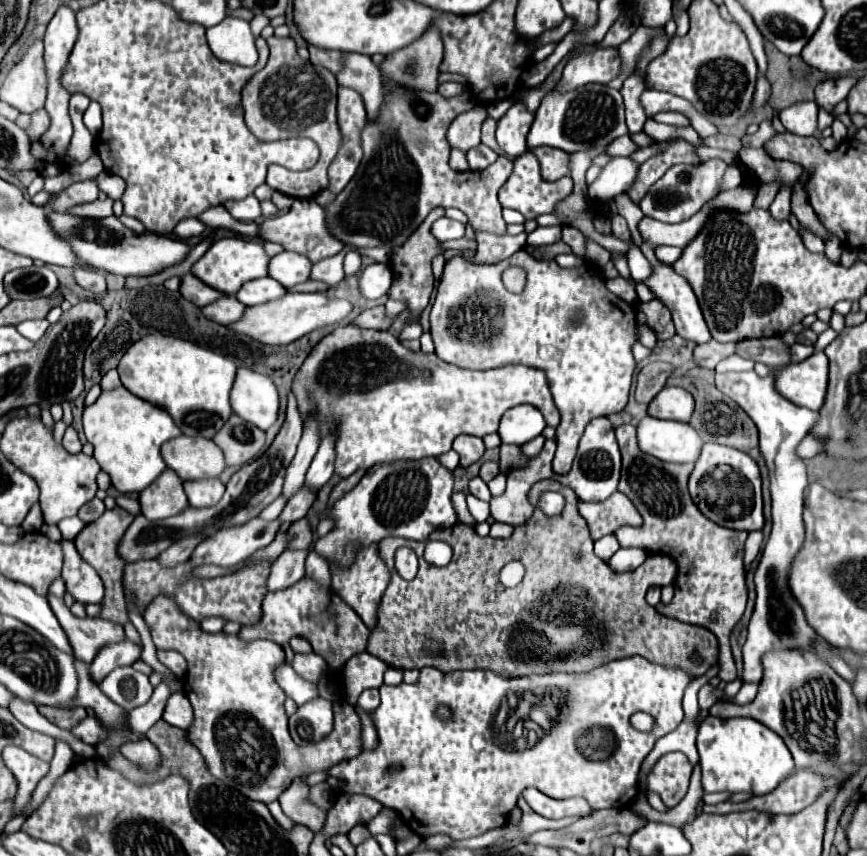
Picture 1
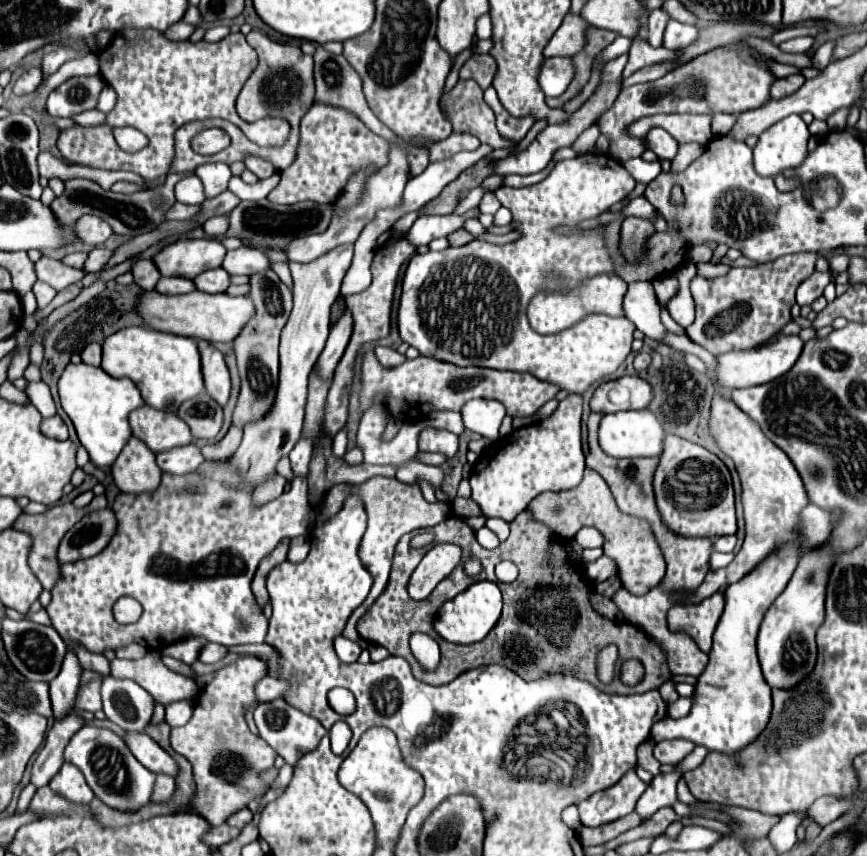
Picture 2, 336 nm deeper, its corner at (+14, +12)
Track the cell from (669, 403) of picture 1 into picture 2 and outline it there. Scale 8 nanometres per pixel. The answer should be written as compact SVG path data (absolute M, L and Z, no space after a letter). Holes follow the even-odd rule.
M623 376L601 384L593 398L591 410L601 414L611 414L619 410L641 410L653 400L653 388L647 380L639 376Z

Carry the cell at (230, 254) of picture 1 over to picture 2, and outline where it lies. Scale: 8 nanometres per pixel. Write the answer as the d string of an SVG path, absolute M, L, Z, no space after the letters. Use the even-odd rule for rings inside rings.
M179 240L155 254L153 262L163 276L195 278L205 270L219 268L227 250L219 240Z

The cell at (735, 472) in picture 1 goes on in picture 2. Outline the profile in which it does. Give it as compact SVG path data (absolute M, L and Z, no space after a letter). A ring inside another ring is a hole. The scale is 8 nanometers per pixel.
M669 434L665 448L659 458L659 466L653 478L657 508L661 510L663 522L685 536L725 536L737 532L735 518L735 496L729 468L703 446L685 442L685 438Z

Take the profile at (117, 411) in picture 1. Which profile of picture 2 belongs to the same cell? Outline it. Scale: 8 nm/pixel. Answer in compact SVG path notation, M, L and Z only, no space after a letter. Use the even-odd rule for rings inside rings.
M69 364L59 378L59 398L65 414L71 418L79 442L87 448L91 462L97 468L109 468L123 446L133 436L129 426L129 414L145 404L139 388L129 378L113 378L103 368L89 364Z

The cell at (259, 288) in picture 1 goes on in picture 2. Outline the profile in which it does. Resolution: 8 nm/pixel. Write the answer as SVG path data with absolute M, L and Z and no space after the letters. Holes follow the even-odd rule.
M205 270L205 274L199 274L193 282L197 282L197 290L201 292L225 292L231 286L231 276L223 270Z

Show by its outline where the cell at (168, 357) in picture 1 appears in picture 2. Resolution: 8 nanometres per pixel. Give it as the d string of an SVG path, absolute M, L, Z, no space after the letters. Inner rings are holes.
M131 326L111 334L103 342L103 362L101 368L109 376L131 378L143 394L145 404L177 414L185 400L191 400L205 392L201 374L201 354L197 340L185 336L173 336L167 332L157 332L147 326Z

